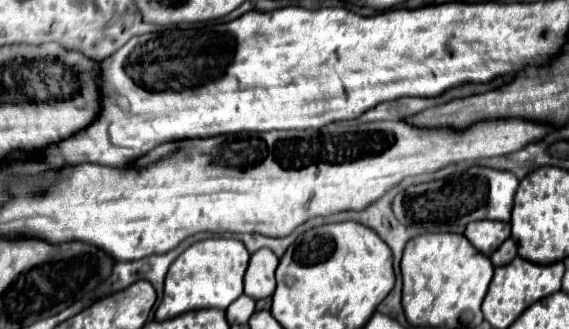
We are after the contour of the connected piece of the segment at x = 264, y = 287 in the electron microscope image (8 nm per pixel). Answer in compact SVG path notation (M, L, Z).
M269 248L257 250L251 256L249 268L245 272L245 294L251 296L253 300L269 298L275 290L277 264L279 264L279 258Z

